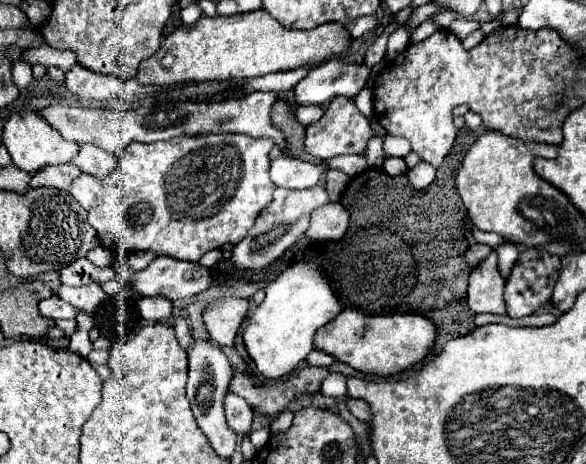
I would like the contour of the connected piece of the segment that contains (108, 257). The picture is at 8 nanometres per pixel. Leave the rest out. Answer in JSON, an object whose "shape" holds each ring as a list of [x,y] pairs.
{"shape":[[[97,248],[97,250],[91,250],[91,252],[87,254],[87,260],[93,262],[93,264],[97,264],[97,266],[101,266],[101,268],[109,268],[109,266],[113,266],[115,256],[114,253],[111,252],[111,250],[107,250],[107,248]]]}

